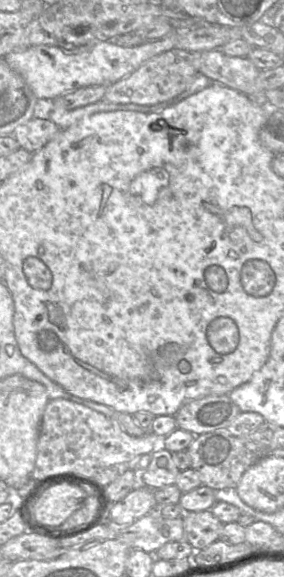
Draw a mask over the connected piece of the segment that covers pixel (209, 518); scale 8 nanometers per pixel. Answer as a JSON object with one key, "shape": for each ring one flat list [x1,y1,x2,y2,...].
{"shape":[[211,510,184,512,184,539,195,550,201,550,219,540,224,526]]}

